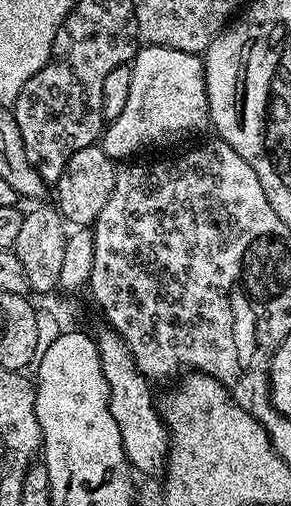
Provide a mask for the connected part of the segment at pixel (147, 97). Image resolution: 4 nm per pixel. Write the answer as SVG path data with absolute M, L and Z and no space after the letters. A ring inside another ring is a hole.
M144 44L137 49L136 57L130 65L132 79L126 108L122 108L122 116L107 123L102 134L106 156L113 160L132 160L137 157L135 154L139 150L144 150L171 134L192 134L204 125L209 125L208 93L201 55L182 52L178 48Z

